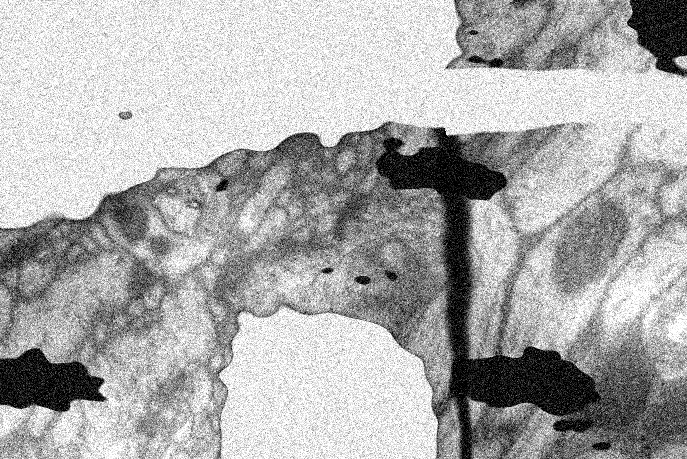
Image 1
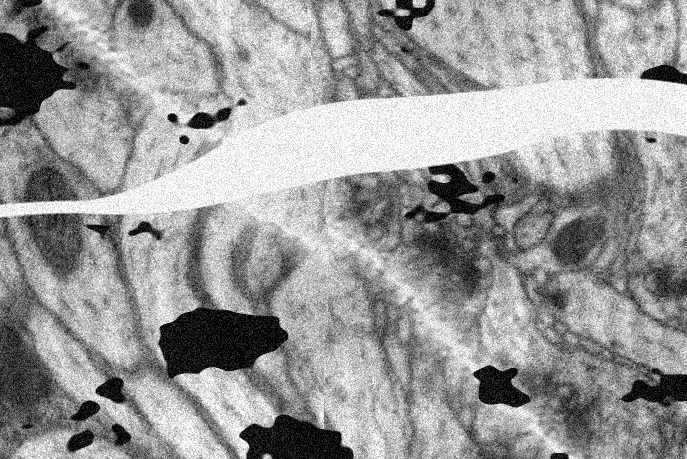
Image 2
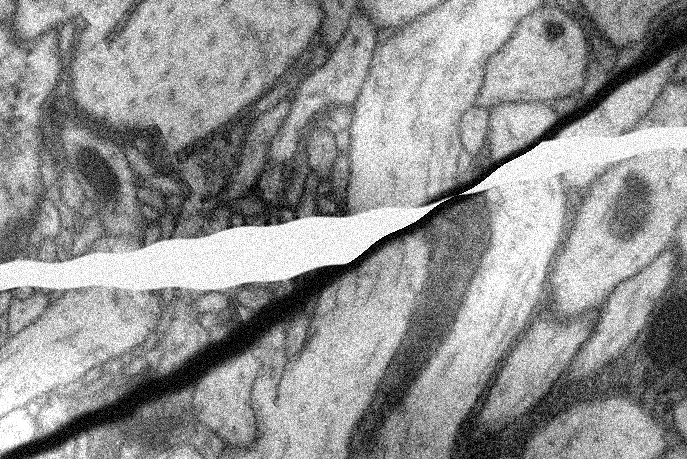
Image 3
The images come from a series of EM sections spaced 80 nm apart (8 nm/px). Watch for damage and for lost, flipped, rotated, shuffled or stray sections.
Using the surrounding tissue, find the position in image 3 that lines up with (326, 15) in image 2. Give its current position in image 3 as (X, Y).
(362, 55)

